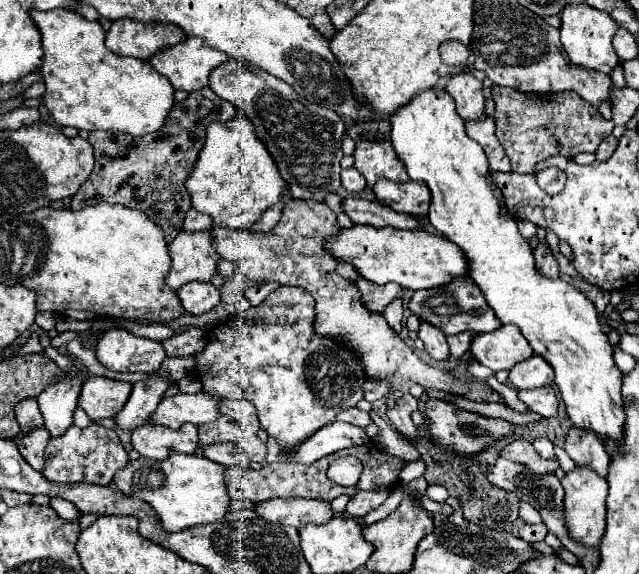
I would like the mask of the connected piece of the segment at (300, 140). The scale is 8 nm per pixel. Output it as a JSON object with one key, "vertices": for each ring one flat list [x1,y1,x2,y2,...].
{"vertices":[[234,57,210,73,210,89,220,99,244,111,254,123,258,139,274,157,294,199,324,201,326,195,340,189,340,161,344,157,342,135,346,127,338,113,306,101,284,81,258,71,254,65,236,61]]}

